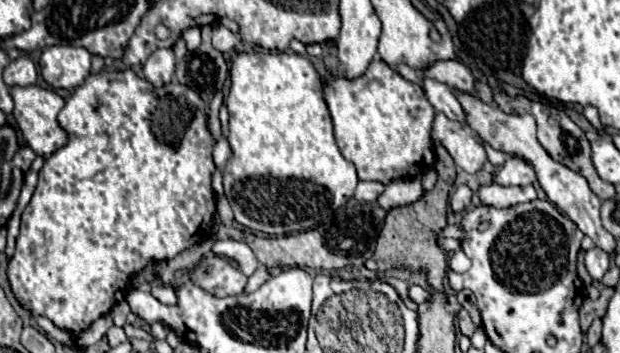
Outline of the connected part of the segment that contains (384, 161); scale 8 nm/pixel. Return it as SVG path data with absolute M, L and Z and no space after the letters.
M375 59L367 73L353 81L337 77L331 85L325 85L325 101L333 117L339 151L355 165L361 181L389 185L395 179L415 179L433 169L431 129L435 109L417 83L405 81L381 59Z

